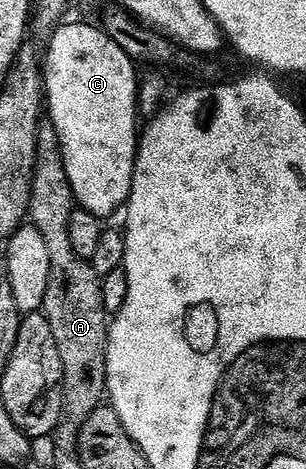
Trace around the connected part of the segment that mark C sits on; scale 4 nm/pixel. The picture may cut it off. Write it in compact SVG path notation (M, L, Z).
M82 22L59 26L50 37L50 45L44 55L44 102L48 107L49 125L58 134L68 184L72 184L75 203L103 220L109 219L109 214L117 210L119 213L130 201L132 192L134 162L138 158L140 141L140 74L134 71L134 66L135 59L129 58L124 48L106 35L105 29L98 27L97 30Z

